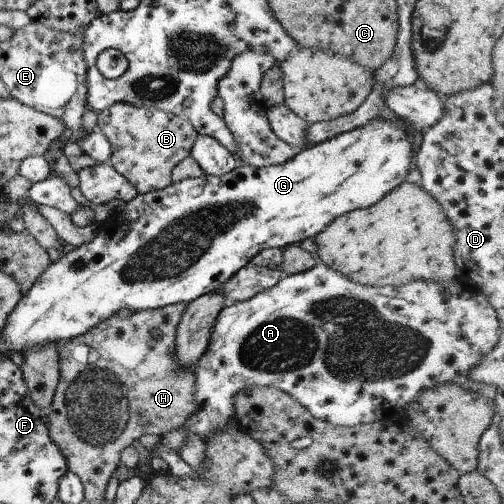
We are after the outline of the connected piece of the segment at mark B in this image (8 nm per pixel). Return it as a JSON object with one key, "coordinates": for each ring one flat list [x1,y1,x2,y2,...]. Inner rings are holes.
{"coordinates":[[117,103,96,115,96,126,111,148,109,161,113,170,126,178,137,194,161,190,171,184,173,166,190,156,191,146,198,135,189,121,156,108]]}

